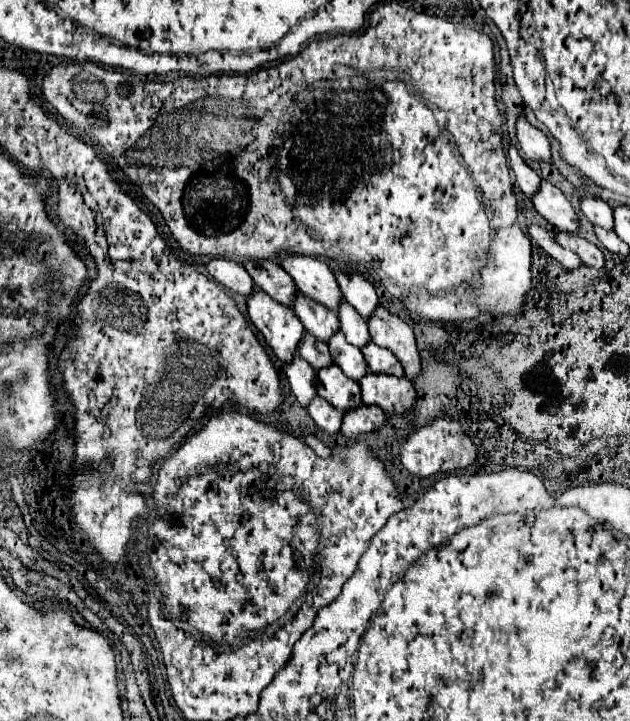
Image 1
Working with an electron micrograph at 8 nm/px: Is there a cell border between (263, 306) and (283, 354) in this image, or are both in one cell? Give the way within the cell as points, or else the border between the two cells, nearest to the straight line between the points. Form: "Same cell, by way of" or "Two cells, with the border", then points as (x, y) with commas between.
Same cell, by way of (276, 308), (279, 343)

